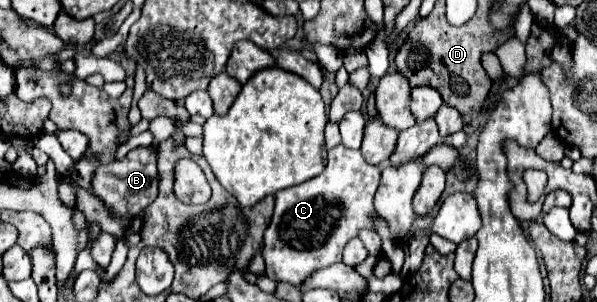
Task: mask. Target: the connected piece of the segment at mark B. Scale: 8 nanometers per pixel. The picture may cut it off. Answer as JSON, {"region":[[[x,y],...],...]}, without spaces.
{"region":[[[153,145],[140,146],[127,153],[123,160],[114,160],[109,165],[97,167],[91,179],[91,193],[99,197],[105,203],[105,207],[113,211],[115,217],[127,219],[143,211],[157,197],[157,185],[159,185],[159,173],[157,173],[155,149]]]}

